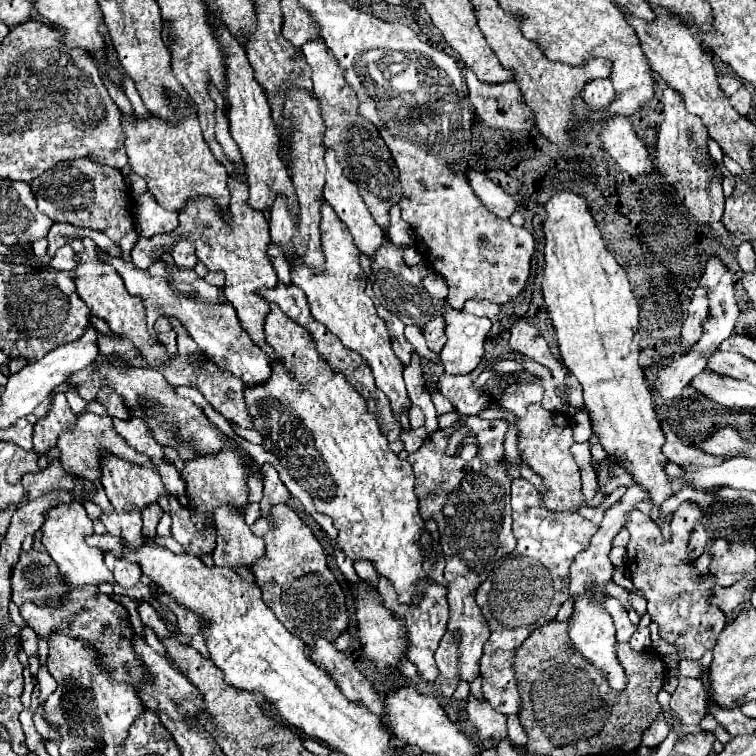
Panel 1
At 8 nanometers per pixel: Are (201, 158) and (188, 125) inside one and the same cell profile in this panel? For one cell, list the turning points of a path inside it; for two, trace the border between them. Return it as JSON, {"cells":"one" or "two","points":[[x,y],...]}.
{"cells":"one","points":[[198,140]]}

